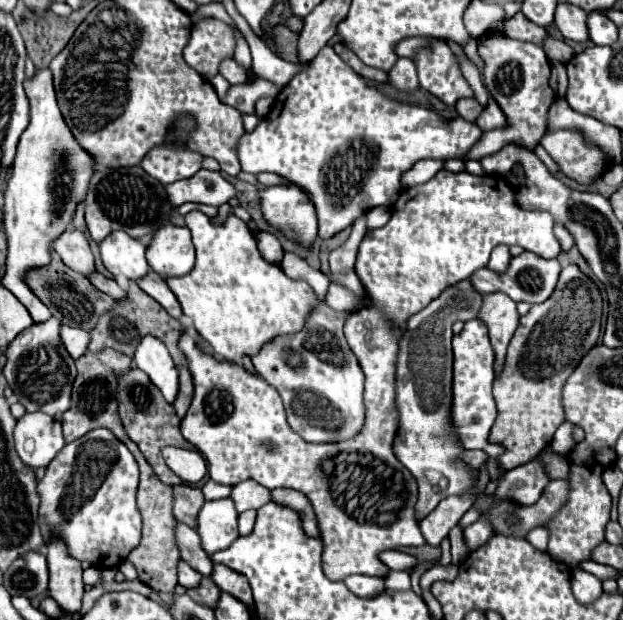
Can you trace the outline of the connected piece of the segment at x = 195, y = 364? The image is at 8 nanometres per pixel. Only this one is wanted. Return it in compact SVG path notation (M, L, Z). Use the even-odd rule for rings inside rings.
M438 171L430 181L402 189L400 201L394 203L390 219L380 229L366 231L358 255L356 255L356 275L362 287L368 291L368 307L352 313L346 319L344 335L350 349L358 355L360 367L366 375L364 403L366 403L366 427L346 443L322 443L314 445L304 441L294 429L286 423L286 413L280 395L258 375L252 375L240 365L230 365L214 359L208 353L202 353L194 337L184 333L180 339L180 349L188 357L188 369L194 379L194 399L190 411L182 423L182 435L202 451L208 473L212 481L222 485L236 485L246 479L276 489L290 487L302 491L314 505L320 539L324 543L322 569L324 575L332 581L344 581L348 575L372 575L388 577L390 567L380 561L380 553L386 549L400 547L418 547L426 545L426 539L416 521L416 501L418 501L418 483L414 475L396 459L394 455L394 437L398 433L398 409L396 409L396 361L398 361L398 343L404 333L406 321L422 311L430 301L440 296L446 287L455 285L462 277L470 277L480 267L486 267L490 251L496 245L520 245L528 251L534 251L546 259L558 257L562 251L560 241L556 239L552 227L554 217L548 211L540 209L522 209L516 203L516 189L502 179L502 189L496 185L493 175L472 175L468 171L452 173Z

